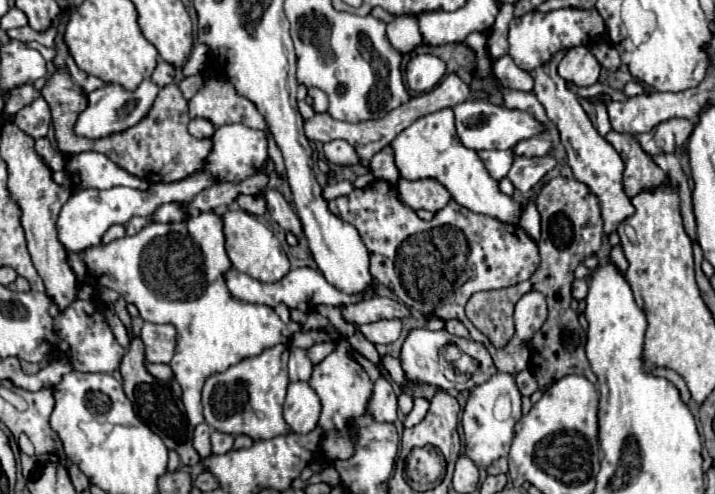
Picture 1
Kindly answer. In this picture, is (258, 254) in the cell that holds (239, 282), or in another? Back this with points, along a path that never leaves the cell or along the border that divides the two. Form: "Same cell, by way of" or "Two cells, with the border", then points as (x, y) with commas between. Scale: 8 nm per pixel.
Two cells, with the border (230, 266), (263, 283)

